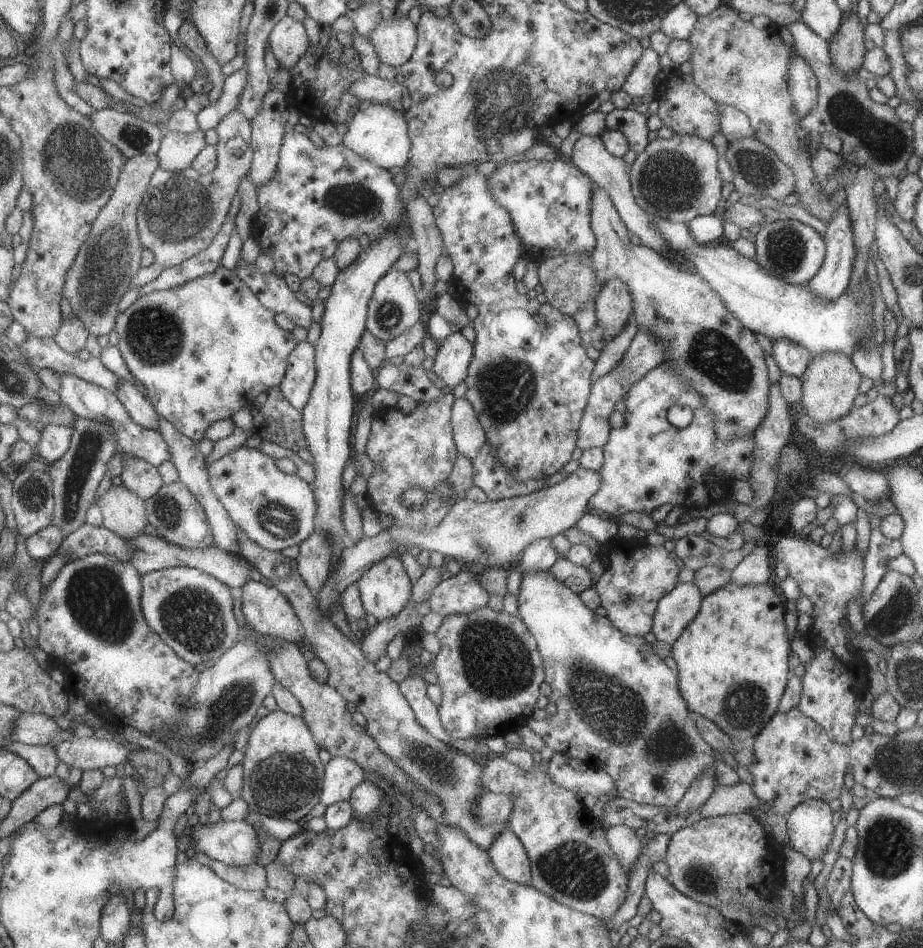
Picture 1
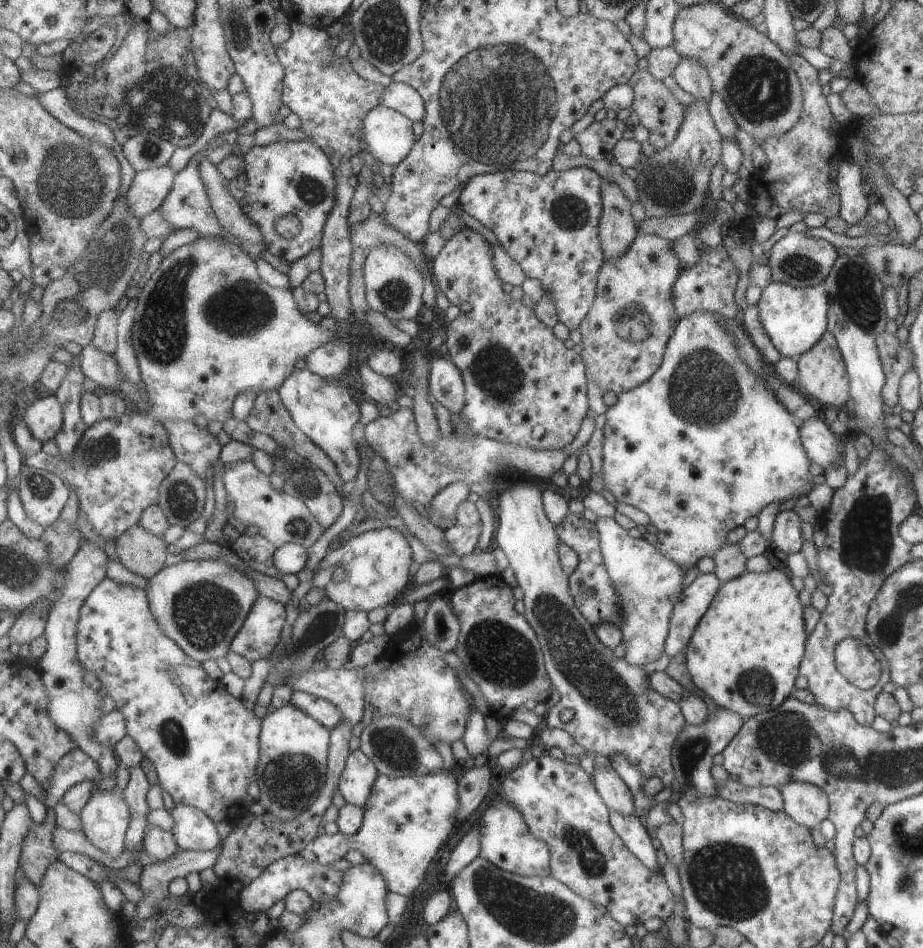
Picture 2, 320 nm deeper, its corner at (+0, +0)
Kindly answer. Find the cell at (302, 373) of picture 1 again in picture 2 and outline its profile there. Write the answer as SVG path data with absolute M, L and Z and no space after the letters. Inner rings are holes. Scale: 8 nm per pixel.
M309 368L295 371L284 380L284 385L277 390L288 406L299 428L334 460L343 482L351 482L361 472L361 454L354 430L361 422L361 410L353 400L356 393L340 383L334 383Z

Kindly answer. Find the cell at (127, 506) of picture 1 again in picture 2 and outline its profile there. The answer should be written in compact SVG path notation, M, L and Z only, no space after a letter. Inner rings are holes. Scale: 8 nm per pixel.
M141 524L128 530L115 543L119 560L131 572L149 581L167 567L169 545Z

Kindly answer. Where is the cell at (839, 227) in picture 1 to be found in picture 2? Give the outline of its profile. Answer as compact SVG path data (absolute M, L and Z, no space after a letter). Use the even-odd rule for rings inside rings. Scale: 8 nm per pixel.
M771 280L762 288L756 305L765 332L782 357L797 358L826 331L828 296L822 282L800 289Z

